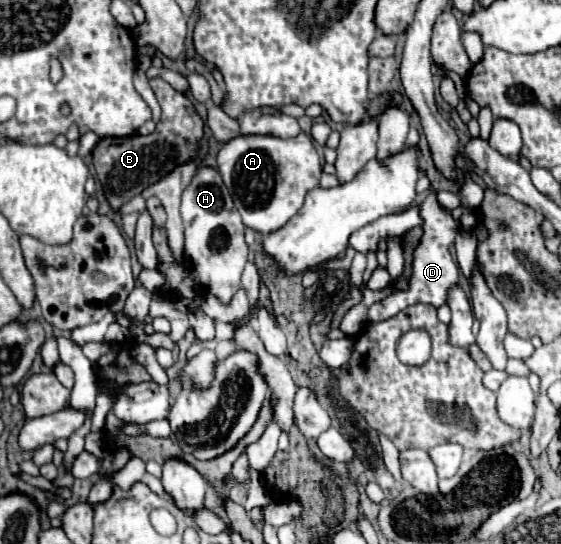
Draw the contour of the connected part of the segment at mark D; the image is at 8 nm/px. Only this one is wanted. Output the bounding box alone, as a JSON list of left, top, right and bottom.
[386,191,460,317]

